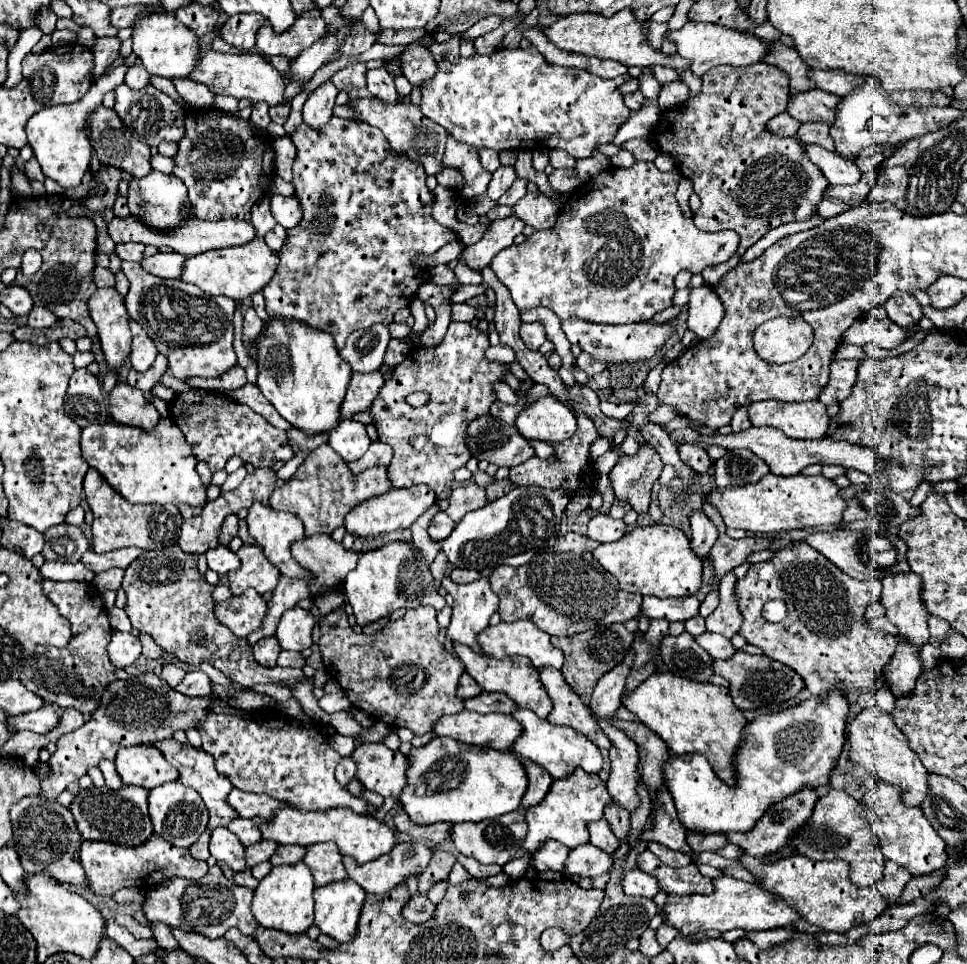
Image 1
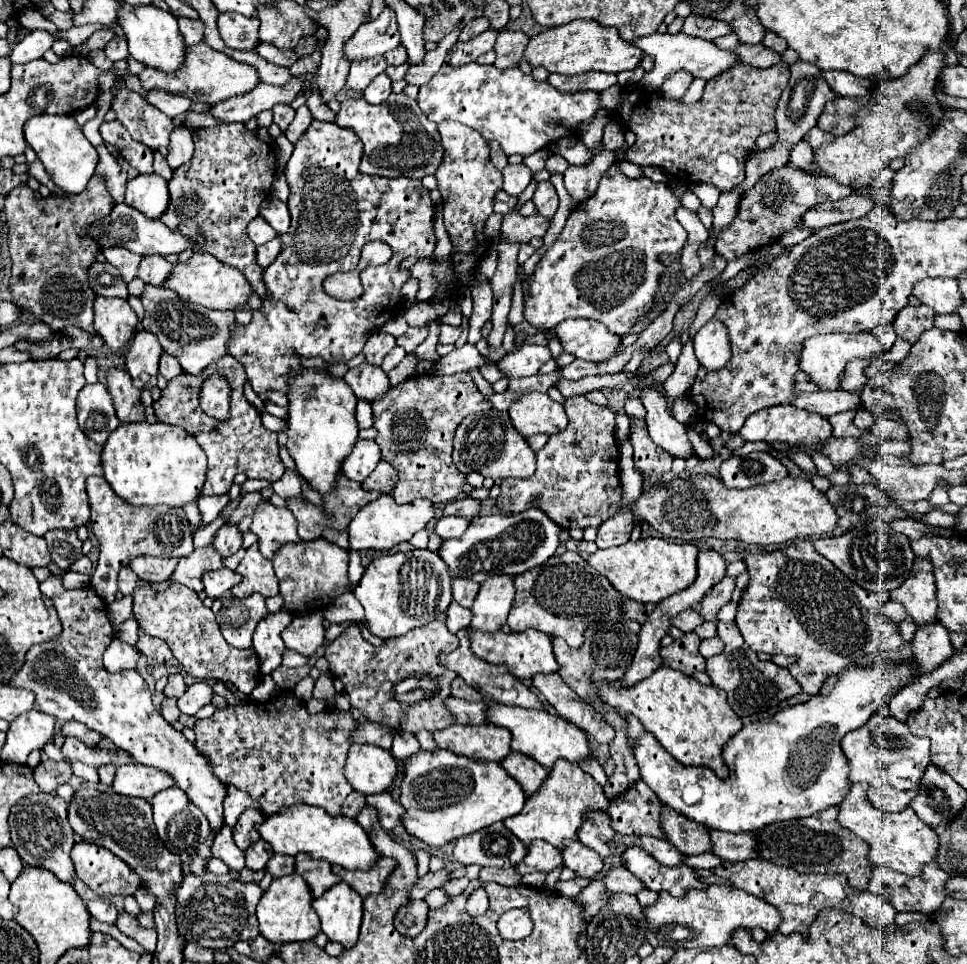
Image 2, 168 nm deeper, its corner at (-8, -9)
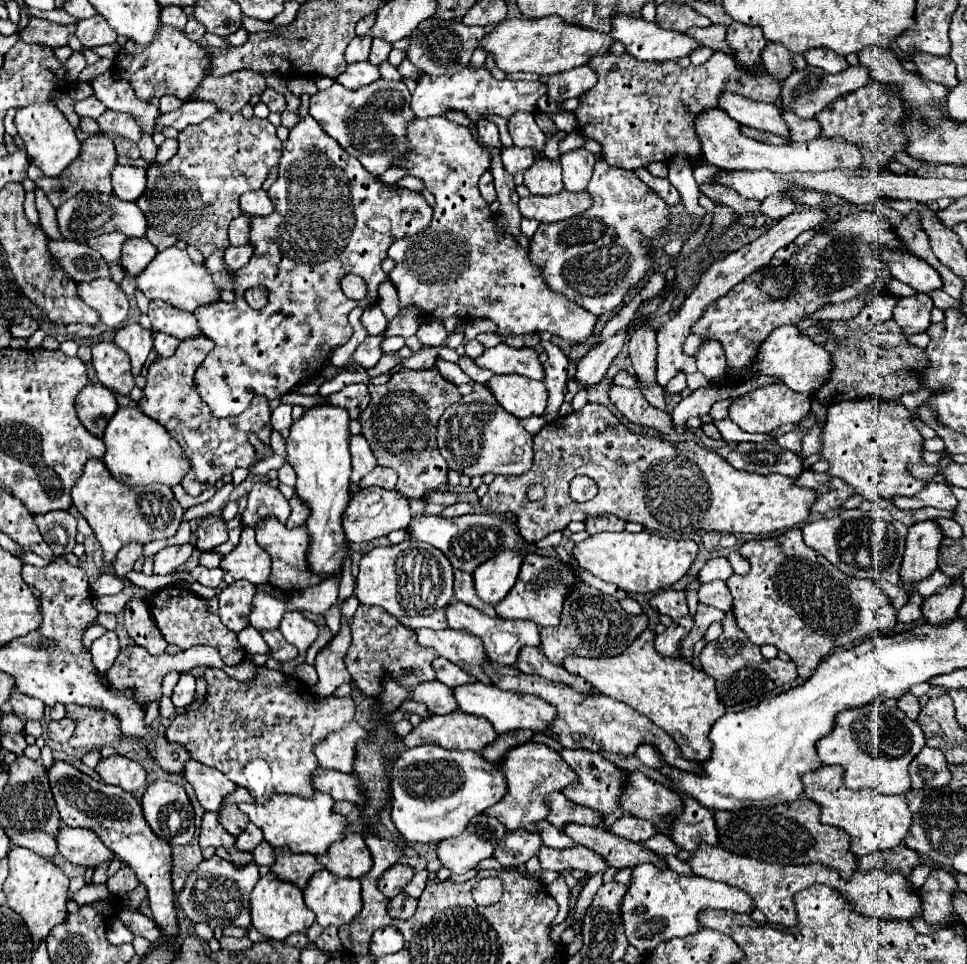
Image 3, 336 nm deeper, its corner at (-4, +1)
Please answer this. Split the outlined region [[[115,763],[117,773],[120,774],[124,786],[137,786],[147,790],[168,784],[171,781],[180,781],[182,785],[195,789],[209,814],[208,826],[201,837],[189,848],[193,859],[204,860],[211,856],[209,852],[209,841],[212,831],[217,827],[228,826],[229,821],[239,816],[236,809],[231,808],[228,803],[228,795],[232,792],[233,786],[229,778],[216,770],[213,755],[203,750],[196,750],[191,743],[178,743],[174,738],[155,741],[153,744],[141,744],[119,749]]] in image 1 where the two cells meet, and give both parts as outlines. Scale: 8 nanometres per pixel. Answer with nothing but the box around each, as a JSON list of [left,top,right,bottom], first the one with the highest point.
[[153,738,239,861],[115,744,178,790]]

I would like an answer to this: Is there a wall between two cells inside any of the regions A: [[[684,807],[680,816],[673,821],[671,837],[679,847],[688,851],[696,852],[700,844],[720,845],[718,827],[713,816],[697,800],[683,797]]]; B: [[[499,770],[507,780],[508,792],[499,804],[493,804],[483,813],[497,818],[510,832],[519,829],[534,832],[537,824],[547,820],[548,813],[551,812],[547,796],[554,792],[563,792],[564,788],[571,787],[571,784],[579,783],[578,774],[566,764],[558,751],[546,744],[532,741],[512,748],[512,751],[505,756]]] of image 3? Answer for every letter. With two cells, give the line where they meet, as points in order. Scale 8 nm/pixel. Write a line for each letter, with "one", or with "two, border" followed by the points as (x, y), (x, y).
A: one
B: one

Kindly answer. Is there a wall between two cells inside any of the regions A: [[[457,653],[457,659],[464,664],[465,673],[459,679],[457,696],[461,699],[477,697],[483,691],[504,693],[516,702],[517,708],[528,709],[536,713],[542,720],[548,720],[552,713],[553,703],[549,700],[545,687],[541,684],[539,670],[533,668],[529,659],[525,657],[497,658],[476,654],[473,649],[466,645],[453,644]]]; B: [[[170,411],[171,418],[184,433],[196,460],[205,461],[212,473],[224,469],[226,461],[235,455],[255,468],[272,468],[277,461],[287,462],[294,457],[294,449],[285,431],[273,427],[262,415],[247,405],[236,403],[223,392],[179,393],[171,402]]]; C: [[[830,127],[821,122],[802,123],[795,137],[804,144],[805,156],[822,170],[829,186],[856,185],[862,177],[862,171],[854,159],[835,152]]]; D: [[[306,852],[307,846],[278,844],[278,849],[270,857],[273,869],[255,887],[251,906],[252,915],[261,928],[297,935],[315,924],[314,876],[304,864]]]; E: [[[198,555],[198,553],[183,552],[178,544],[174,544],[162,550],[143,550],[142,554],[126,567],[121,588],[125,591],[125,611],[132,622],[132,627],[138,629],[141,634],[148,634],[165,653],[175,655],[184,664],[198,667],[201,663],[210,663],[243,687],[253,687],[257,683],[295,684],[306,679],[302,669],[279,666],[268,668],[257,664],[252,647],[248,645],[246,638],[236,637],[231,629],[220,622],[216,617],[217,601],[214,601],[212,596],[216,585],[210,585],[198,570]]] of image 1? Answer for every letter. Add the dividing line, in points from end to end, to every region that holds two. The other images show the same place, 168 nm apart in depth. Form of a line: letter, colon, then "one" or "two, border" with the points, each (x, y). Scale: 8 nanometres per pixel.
A: two, border (465, 672), (475, 681), (483, 690)
B: one
C: two, border (805, 146), (807, 144), (819, 144), (834, 152)
D: two, border (302, 861), (287, 863), (273, 866)
E: one

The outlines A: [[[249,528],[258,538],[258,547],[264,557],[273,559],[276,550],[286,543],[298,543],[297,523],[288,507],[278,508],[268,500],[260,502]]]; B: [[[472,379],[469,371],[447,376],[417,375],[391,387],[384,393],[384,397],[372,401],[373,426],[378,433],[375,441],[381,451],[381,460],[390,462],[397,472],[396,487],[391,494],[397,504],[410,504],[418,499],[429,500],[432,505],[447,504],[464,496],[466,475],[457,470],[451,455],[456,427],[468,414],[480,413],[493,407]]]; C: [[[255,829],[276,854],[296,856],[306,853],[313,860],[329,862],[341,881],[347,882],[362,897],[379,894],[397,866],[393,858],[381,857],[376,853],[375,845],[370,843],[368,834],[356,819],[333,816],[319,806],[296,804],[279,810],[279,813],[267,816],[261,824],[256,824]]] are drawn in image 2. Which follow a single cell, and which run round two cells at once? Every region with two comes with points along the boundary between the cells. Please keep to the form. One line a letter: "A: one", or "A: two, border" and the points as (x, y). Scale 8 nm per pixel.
A: one
B: one
C: two, border (380, 856), (367, 869), (348, 869), (337, 864), (334, 866)

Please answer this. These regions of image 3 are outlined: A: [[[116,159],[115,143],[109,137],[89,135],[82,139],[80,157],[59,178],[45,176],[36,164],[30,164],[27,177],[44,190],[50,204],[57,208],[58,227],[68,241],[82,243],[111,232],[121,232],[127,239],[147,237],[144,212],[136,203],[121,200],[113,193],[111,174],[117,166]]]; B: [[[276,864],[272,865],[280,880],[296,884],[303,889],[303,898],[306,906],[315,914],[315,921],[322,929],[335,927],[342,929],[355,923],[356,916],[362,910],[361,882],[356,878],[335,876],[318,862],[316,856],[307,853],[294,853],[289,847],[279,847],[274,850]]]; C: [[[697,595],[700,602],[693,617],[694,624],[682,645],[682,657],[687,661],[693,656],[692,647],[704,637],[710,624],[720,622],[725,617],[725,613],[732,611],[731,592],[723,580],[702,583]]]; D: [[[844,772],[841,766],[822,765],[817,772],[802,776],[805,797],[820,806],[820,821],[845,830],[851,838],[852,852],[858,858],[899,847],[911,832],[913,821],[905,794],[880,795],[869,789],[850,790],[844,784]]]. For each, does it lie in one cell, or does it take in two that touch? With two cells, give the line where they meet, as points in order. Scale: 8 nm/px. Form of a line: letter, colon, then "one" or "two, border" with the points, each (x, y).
A: two, border (113, 193), (101, 194), (81, 191), (66, 199), (58, 208)
B: two, border (323, 869), (320, 869), (307, 882), (307, 885), (302, 888)
C: two, border (700, 601), (713, 606), (725, 612)
D: one

